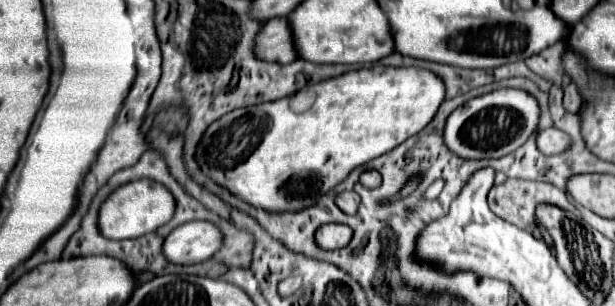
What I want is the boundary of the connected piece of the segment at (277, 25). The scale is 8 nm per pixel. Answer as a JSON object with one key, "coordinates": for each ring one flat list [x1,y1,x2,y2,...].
{"coordinates":[[279,17,279,19,265,23,255,37,253,51,259,61,279,63,279,65,291,63,297,55,295,55,293,41,291,41,291,35,287,29,287,17,285,19]]}

